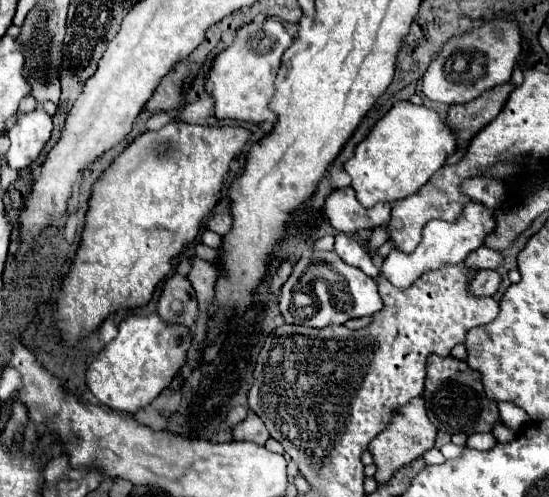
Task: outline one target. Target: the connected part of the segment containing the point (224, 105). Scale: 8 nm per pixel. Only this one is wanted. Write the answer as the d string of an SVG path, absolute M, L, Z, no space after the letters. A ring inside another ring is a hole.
M267 18L261 22L245 24L237 32L233 46L223 50L209 72L213 82L215 114L217 118L235 118L247 122L277 122L277 114L269 110L269 102L275 94L275 78L279 72L283 52L293 44L293 38L287 34L279 20Z

